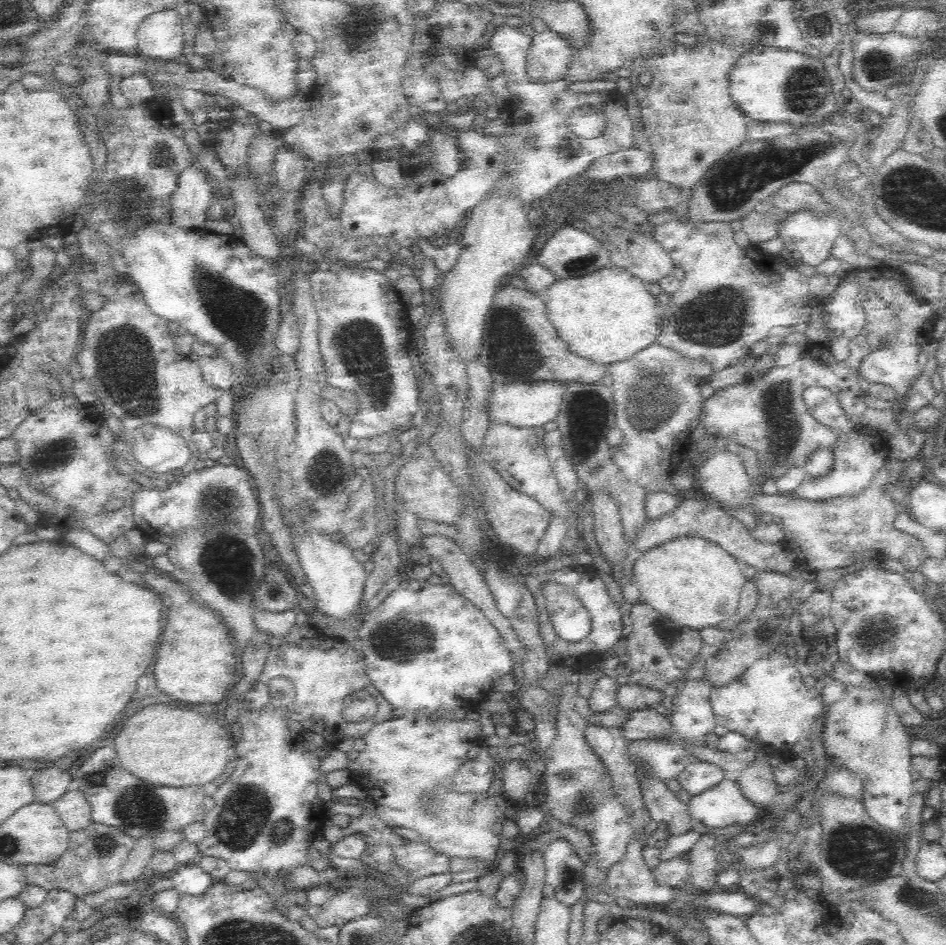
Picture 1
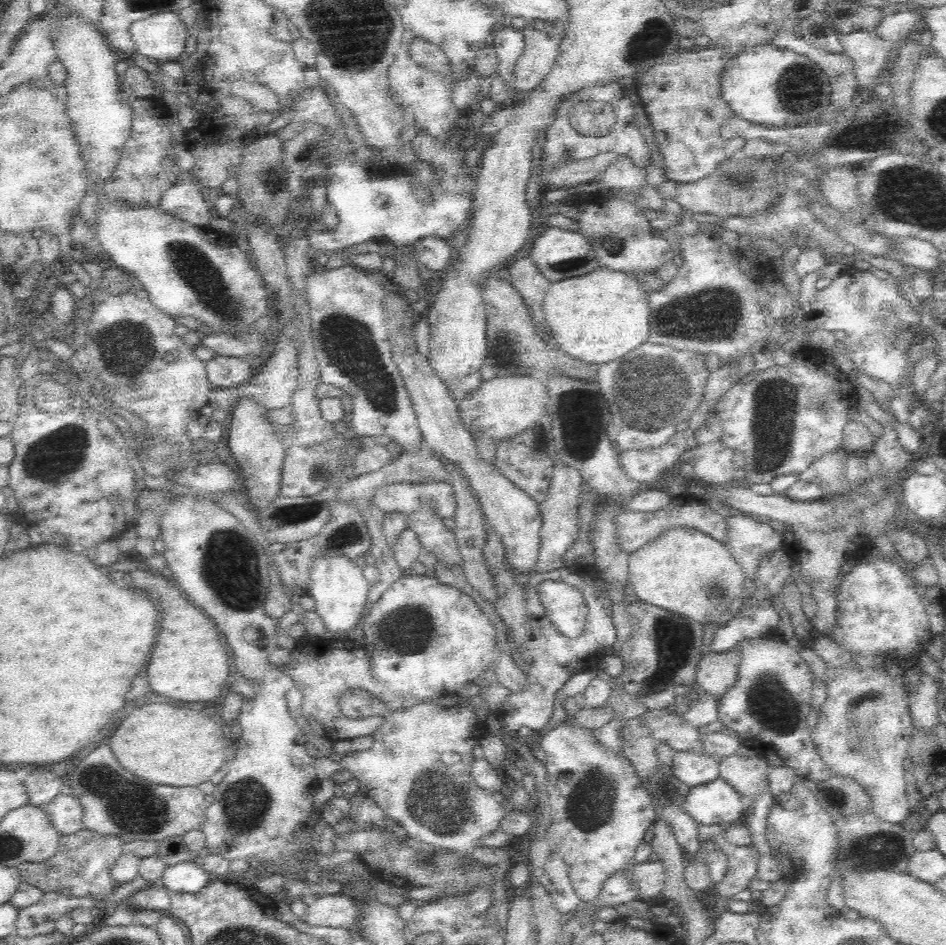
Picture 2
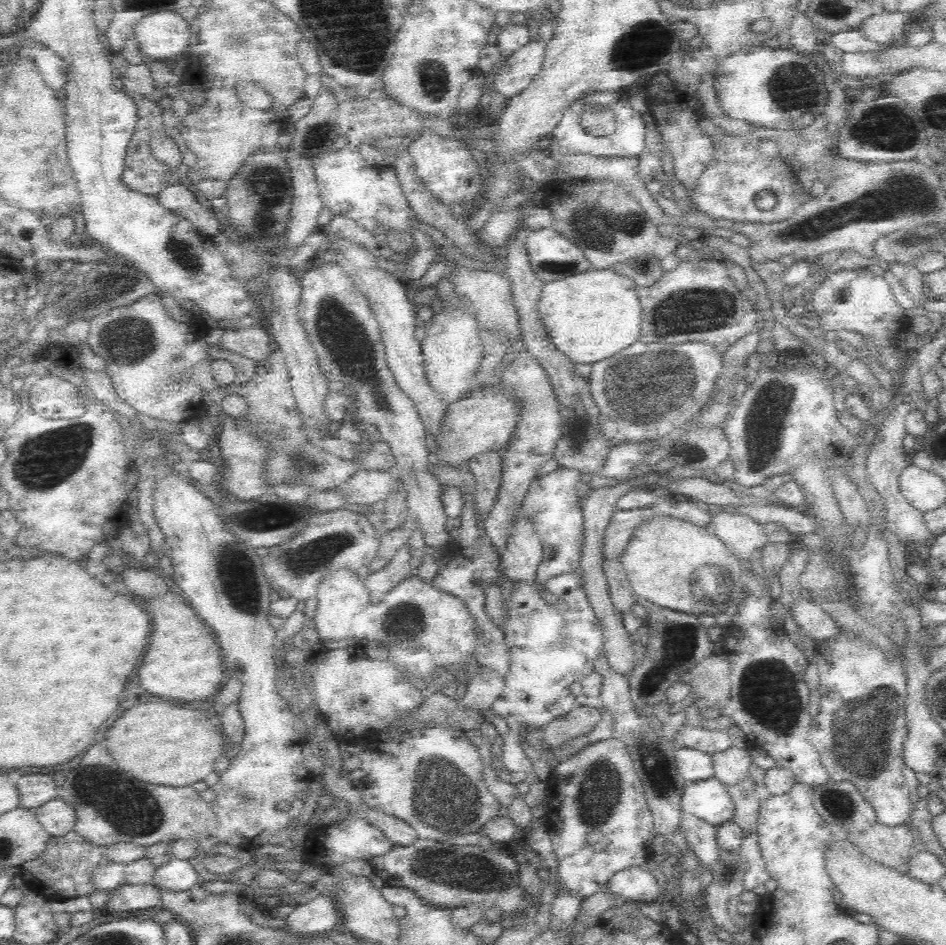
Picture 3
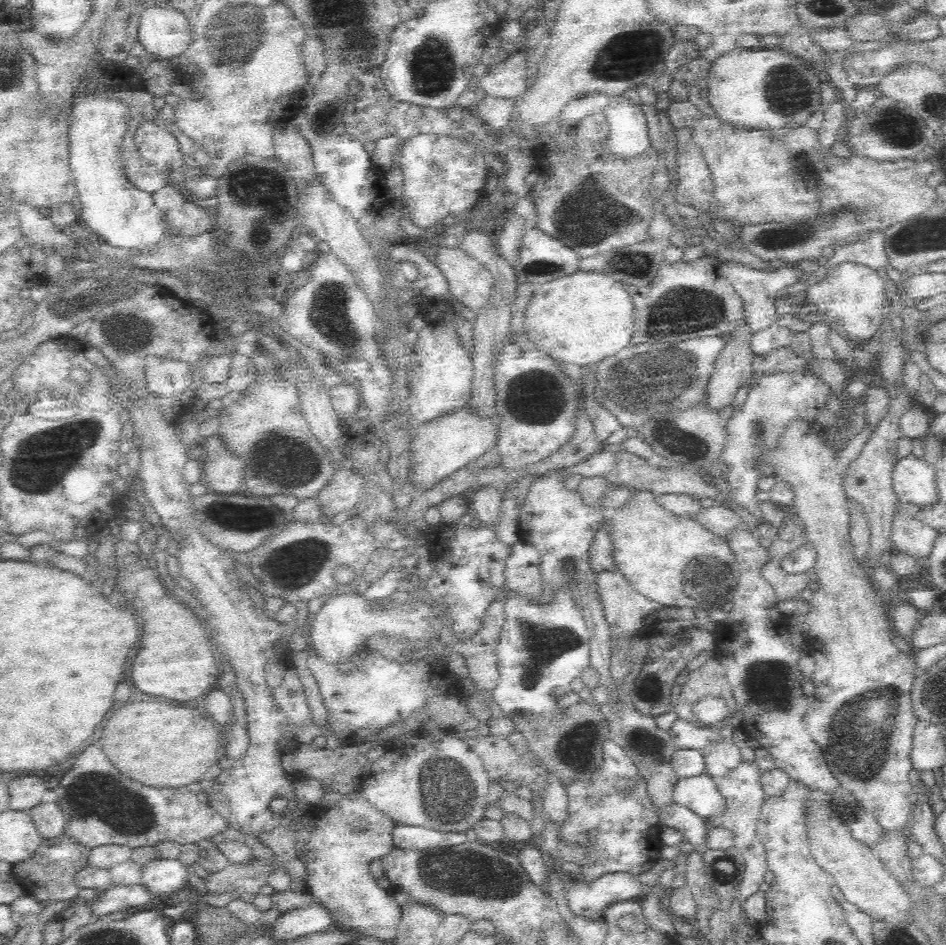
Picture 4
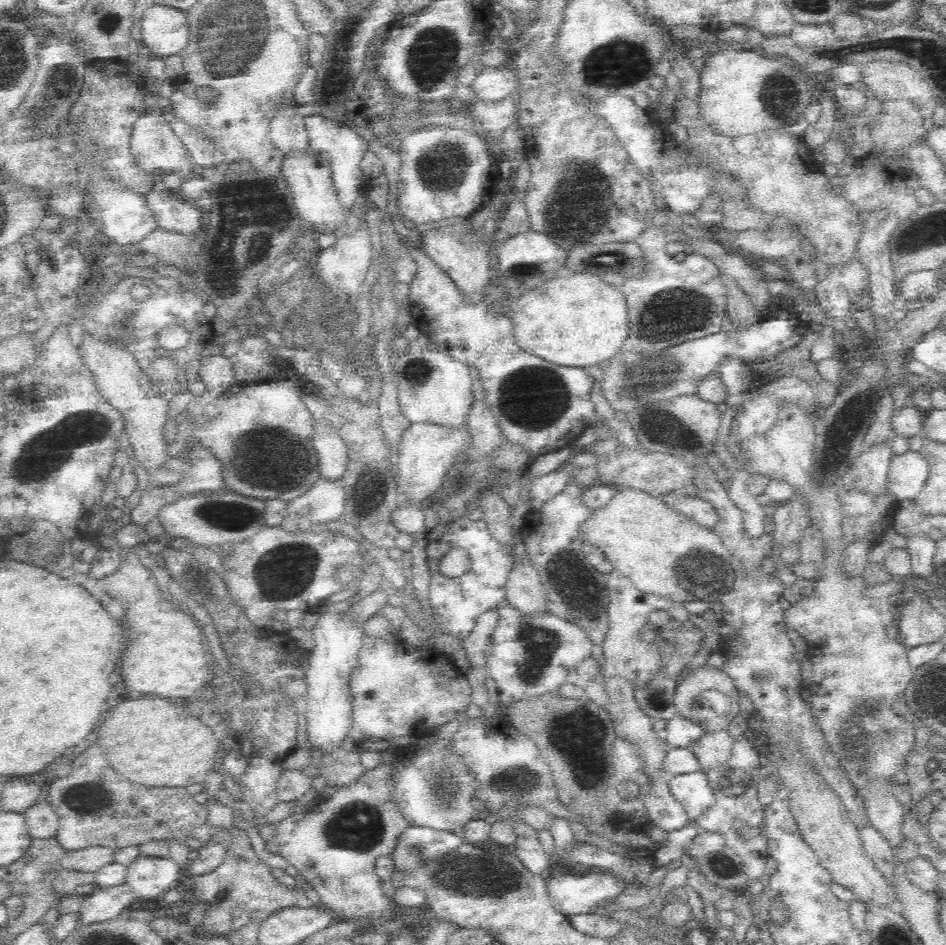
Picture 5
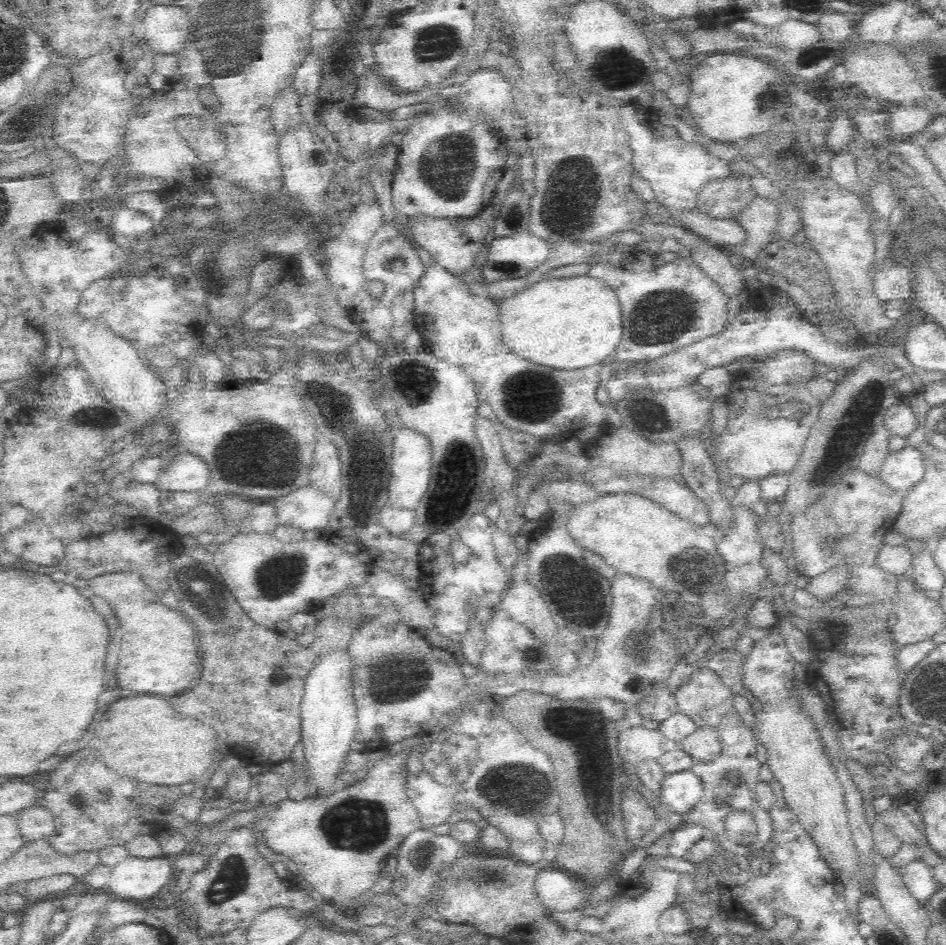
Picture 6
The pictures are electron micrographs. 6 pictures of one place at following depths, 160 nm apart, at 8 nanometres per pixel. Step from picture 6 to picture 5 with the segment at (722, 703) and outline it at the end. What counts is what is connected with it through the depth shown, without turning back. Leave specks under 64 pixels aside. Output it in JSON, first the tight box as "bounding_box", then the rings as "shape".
{"bounding_box":[673,664,742,720],"shape":[[[706,664],[689,670],[687,676],[678,683],[675,690],[673,702],[677,713],[688,720],[695,719],[694,710],[698,694],[704,690],[714,689],[724,692],[730,698],[730,702],[739,702],[738,696],[742,696],[723,668],[714,668]]]}

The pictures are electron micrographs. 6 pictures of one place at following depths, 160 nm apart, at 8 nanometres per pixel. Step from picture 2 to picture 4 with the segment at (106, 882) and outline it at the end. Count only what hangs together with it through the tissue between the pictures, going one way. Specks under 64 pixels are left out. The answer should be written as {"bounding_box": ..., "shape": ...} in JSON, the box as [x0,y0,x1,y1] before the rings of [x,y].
{"bounding_box":[11,833,90,908],"shape":[[[64,833],[58,838],[43,839],[34,855],[12,864],[11,876],[22,884],[24,894],[33,896],[42,908],[55,902],[76,903],[79,886],[74,881],[74,874],[88,866],[88,856],[90,849],[77,844]]]}

